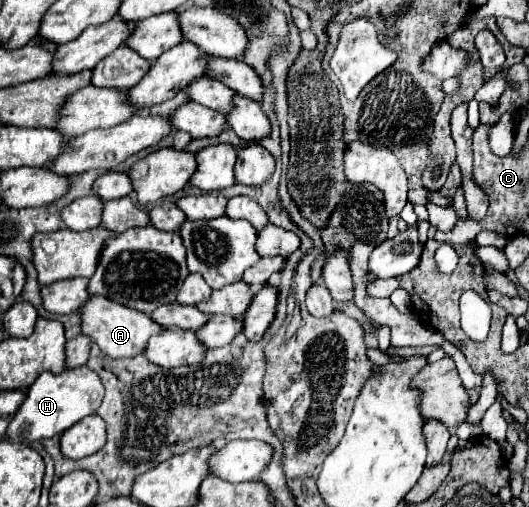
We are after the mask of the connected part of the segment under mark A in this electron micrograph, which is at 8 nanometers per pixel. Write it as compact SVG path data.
M91 296L83 308L81 308L81 316L83 316L83 326L81 332L91 336L93 342L97 342L97 346L101 348L103 354L107 354L109 358L133 358L145 352L147 342L151 336L165 332L163 326L159 326L155 320L151 320L151 316L139 312L139 310L131 310L127 306L119 306L117 302L111 302L107 298L99 298L99 296Z

